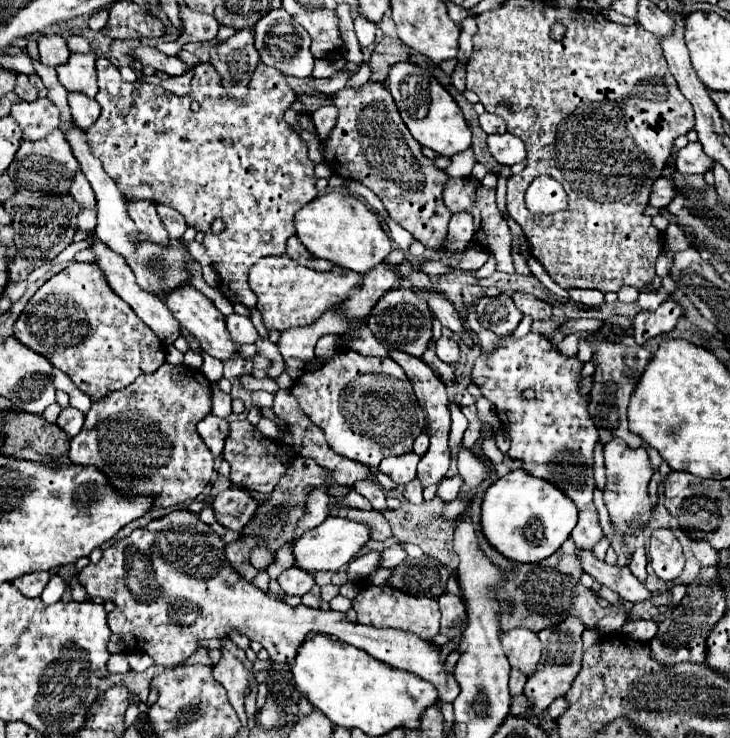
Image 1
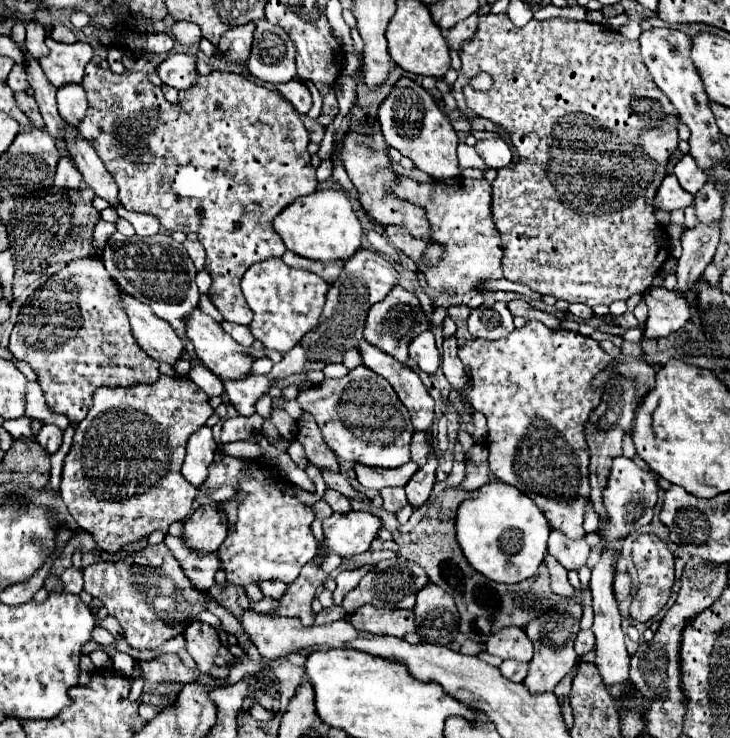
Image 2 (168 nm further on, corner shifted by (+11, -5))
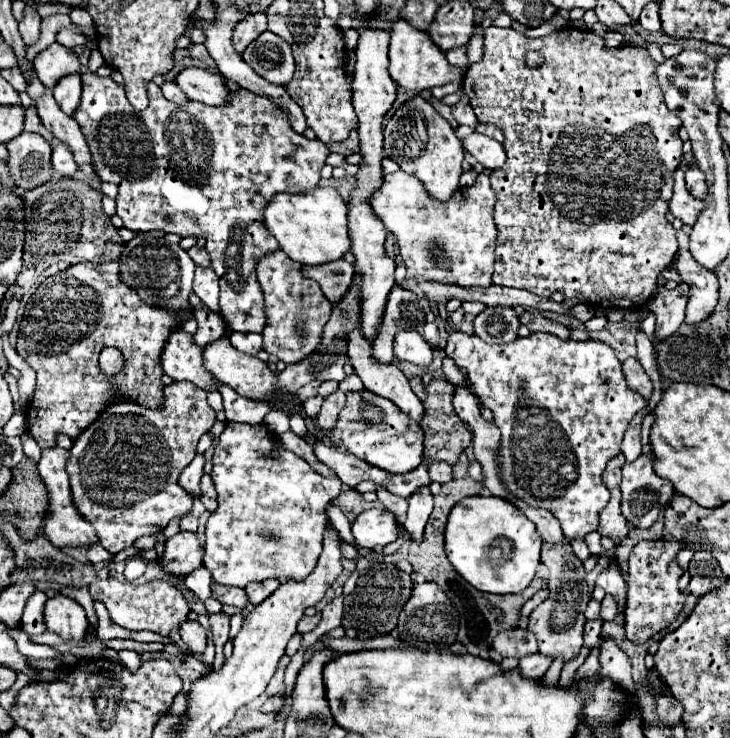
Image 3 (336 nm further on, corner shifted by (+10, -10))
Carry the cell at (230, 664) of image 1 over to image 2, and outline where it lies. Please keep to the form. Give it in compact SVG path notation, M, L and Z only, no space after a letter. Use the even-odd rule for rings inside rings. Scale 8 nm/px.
M192 621L184 631L184 637L186 637L186 649L194 657L200 671L210 671L212 667L216 667L214 659L218 657L222 641L212 625L202 621Z

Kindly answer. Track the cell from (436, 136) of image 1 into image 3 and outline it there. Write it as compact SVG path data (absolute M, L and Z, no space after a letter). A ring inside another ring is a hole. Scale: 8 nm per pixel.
M415 96L413 100L405 102L385 124L383 132L385 132L385 148L383 148L385 158L397 162L403 172L413 174L425 186L431 198L445 202L453 196L453 192L457 192L459 176L463 172L461 170L463 148L449 122L441 118L427 100Z

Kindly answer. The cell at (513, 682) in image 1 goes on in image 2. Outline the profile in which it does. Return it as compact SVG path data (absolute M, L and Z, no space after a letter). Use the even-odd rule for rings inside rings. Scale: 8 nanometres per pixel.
M504 661L500 665L500 671L506 679L514 681L514 683L522 683L524 677L528 675L528 665L522 665L522 663L514 663L514 661Z

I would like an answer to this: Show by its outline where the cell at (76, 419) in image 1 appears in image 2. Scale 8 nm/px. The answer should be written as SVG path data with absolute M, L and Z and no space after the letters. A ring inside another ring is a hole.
M44 425L42 431L36 435L36 441L48 451L48 453L56 453L58 447L62 445L62 429L56 425Z

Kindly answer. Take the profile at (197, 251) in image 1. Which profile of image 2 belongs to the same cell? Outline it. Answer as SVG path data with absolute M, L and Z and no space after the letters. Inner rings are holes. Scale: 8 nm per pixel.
M184 241L184 247L186 247L186 251L188 251L188 255L190 255L192 263L194 263L194 267L196 269L204 269L206 255L204 255L204 247L200 245L200 241Z

